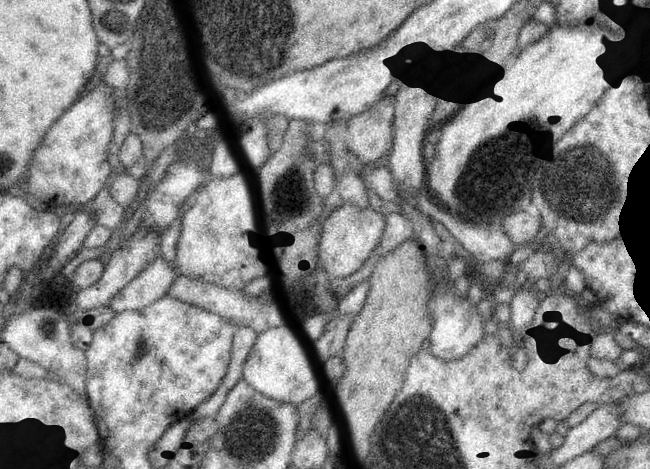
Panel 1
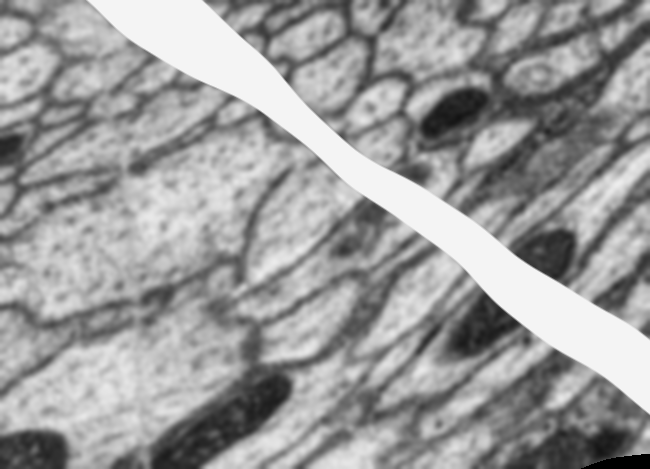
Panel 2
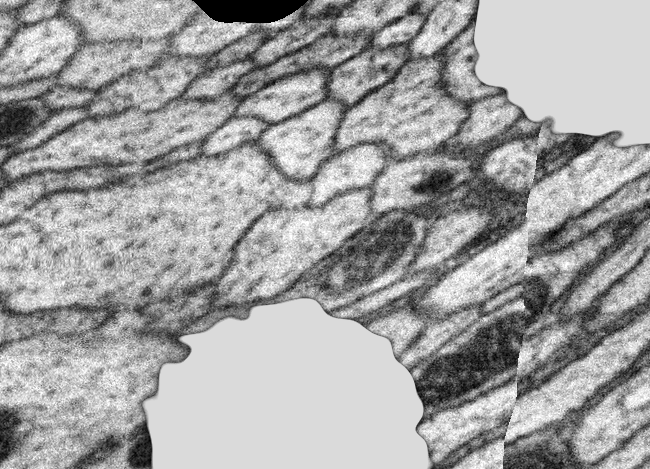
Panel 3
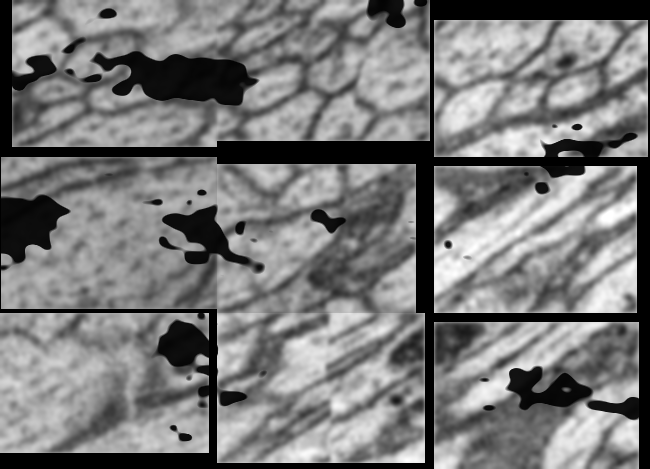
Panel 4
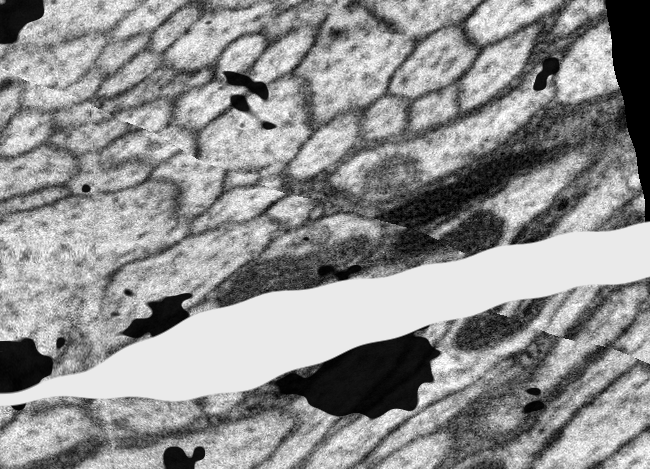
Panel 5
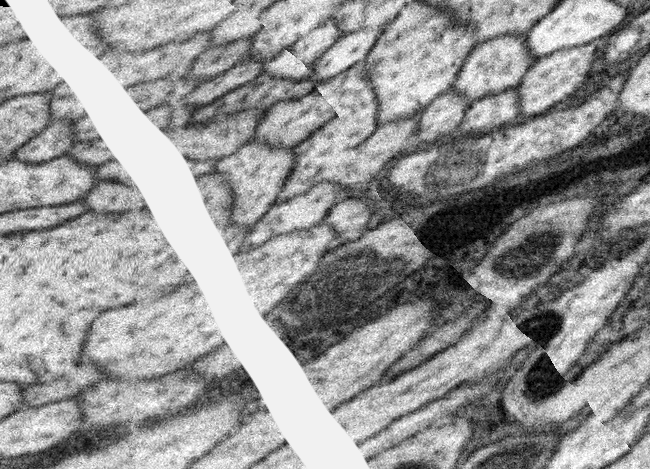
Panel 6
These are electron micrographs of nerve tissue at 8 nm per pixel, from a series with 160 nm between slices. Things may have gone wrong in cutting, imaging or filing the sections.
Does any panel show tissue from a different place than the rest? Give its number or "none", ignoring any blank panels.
1

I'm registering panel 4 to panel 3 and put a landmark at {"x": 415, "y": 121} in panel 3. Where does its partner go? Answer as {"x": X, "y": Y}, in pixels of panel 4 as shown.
{"x": 421, "y": 57}

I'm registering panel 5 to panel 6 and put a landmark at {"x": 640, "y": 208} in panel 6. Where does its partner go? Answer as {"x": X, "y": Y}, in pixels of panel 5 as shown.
{"x": 560, "y": 210}

